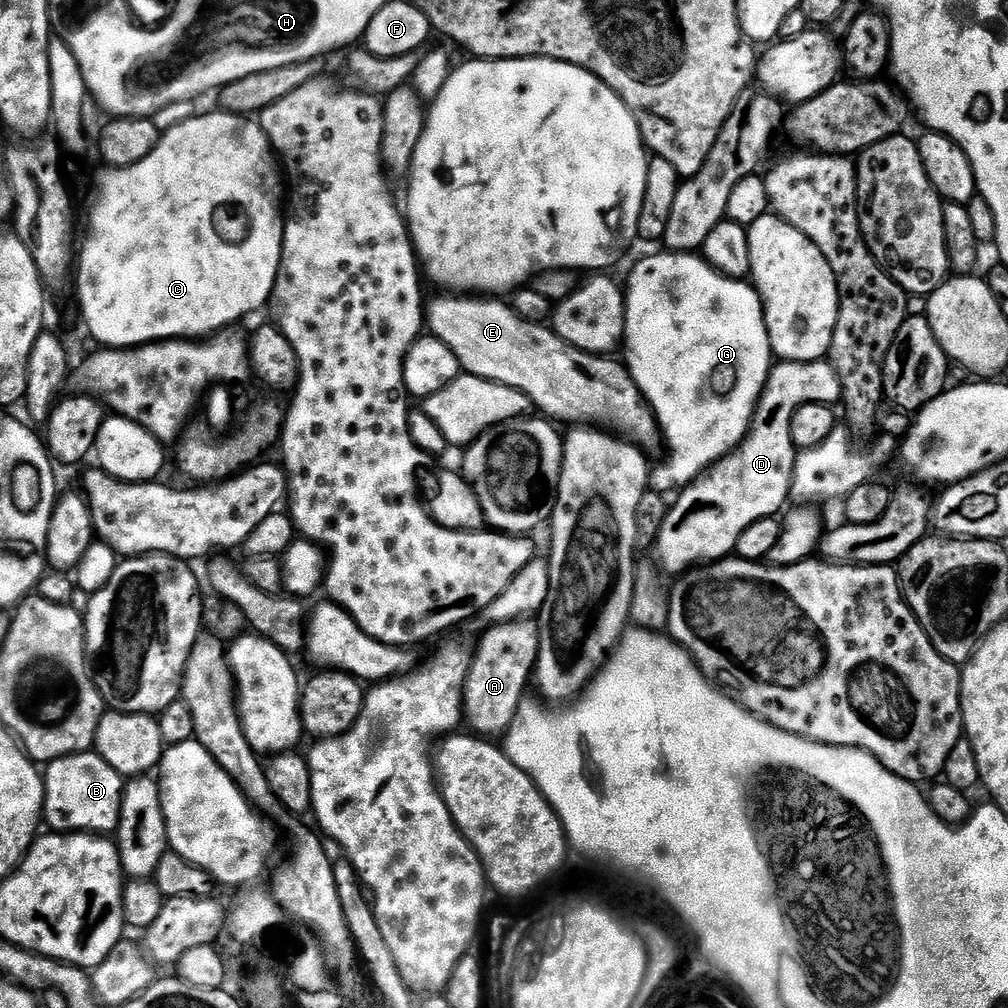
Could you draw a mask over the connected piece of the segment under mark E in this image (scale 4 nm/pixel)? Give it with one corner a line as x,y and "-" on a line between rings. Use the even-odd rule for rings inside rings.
440,294
437,300
429,299
426,304
426,324
430,329
431,335
436,336
442,342
446,342
446,346
450,346
450,350
454,350
454,358
458,358
461,369
469,376
481,376
487,380
492,380
496,384
505,384
511,388
516,388
522,394
526,394
531,400
533,405
537,409
541,408
545,417
551,418
553,421
556,420
569,420
569,425
580,426
585,422
599,422
604,426
612,426
608,424
617,424
620,428
625,428
628,432
633,432
637,436
635,439
648,440
652,435
657,435
658,425
655,416
652,414
651,408
648,407
643,394
640,393
640,387
632,381
632,376
628,372
627,367
623,363
620,364
616,358
609,358
604,354
597,354
594,352
583,352
578,350
574,346
567,344
561,336
556,335
552,331
551,327
545,326
544,324
531,324
528,320
523,320
518,313
512,311
511,307
507,303
499,304
499,299
496,298
481,298
476,294

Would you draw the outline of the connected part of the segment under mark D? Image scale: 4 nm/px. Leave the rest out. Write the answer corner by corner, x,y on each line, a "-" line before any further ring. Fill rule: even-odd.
779,361
773,367
760,397
748,439
677,495
678,500
667,514
658,534
658,556
663,568
670,574
682,574
698,564
704,563
706,566
719,563
735,553
738,540
754,522
776,516
778,510
789,501
793,470
796,468
798,449
792,438
794,414
802,405
835,405
842,399
843,383
831,361

